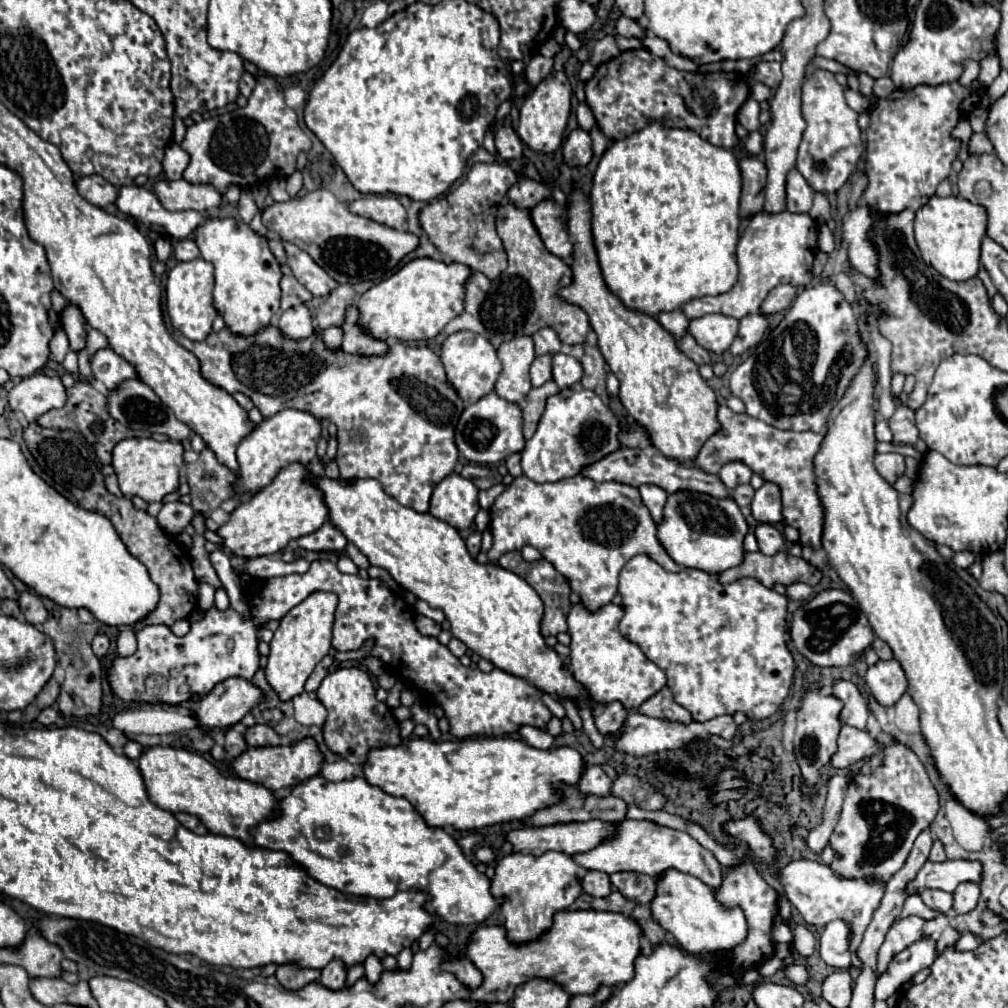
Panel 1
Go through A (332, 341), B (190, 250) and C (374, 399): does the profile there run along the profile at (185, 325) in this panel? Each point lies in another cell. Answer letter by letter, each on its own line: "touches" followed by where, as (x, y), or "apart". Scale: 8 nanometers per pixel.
A: apart
B: touches (187, 260)
C: touches (190, 338)

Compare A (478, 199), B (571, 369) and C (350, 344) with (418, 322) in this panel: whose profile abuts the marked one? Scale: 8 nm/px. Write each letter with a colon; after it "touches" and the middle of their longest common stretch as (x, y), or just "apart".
A: touches (462, 263)
B: apart
C: touches (363, 328)

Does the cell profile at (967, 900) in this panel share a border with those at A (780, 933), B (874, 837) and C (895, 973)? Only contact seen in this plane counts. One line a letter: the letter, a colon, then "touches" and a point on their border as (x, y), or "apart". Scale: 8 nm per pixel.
A: apart
B: apart
C: apart

